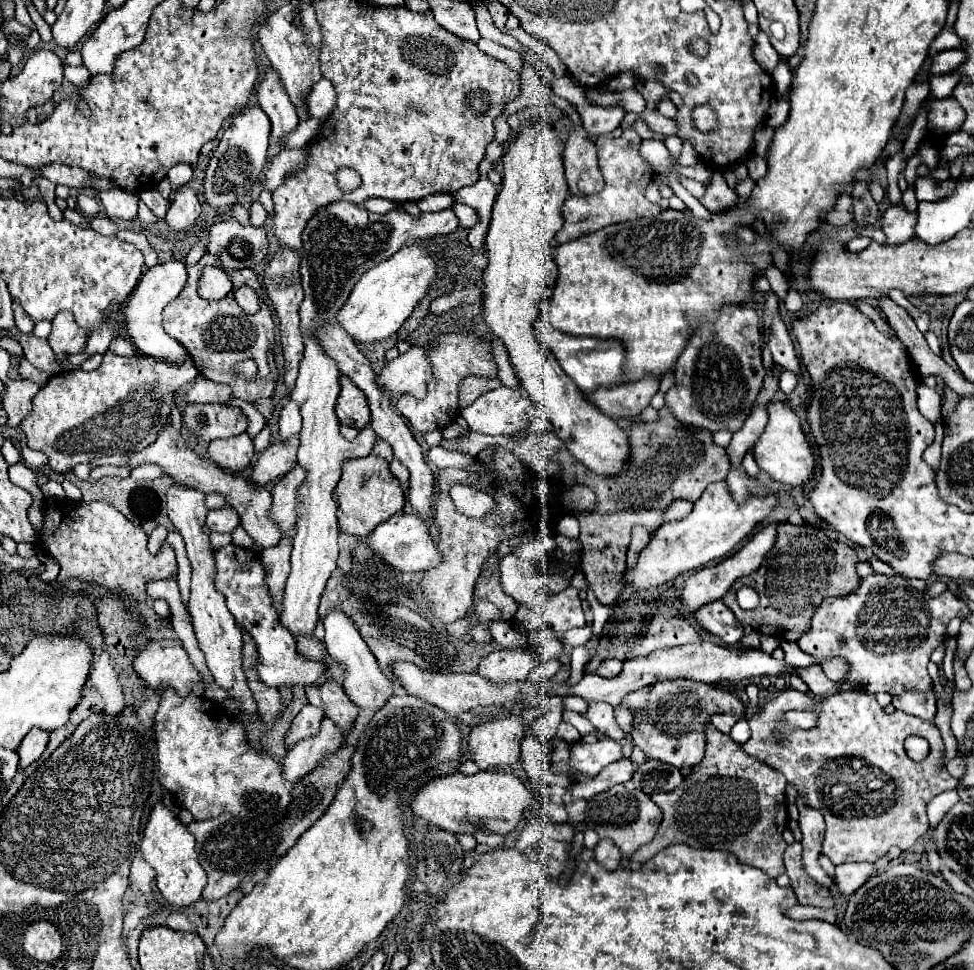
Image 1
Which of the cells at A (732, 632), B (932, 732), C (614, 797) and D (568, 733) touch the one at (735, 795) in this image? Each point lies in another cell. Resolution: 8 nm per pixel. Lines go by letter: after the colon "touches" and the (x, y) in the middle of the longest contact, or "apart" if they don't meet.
A: apart
B: touches (764, 763)
C: touches (657, 828)
D: apart

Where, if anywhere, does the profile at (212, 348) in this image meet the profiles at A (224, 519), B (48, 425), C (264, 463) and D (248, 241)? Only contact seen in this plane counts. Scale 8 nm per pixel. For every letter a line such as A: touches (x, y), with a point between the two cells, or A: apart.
A: apart
B: touches (194, 365)
C: apart
D: touches (214, 256)

